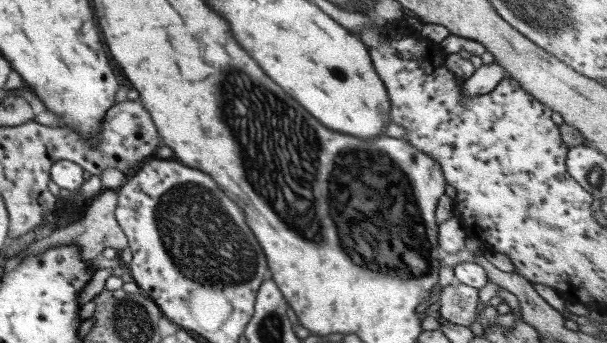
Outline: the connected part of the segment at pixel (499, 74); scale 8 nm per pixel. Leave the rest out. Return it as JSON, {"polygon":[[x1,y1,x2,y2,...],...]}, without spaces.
{"polygon":[[496,62,470,69,468,78,463,82,461,98,469,98,492,91,494,86,506,75,507,71]]}

